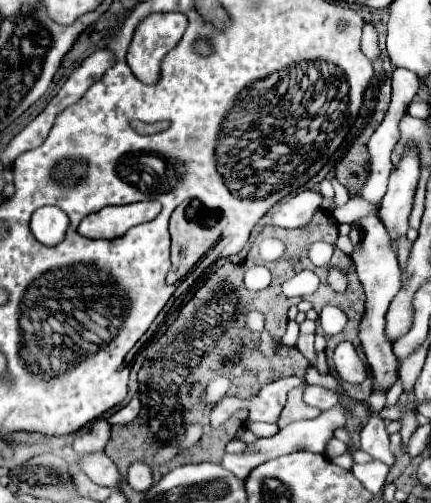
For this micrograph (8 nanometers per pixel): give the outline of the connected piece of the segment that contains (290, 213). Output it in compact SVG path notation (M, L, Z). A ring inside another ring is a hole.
M298 189L294 193L288 193L268 211L270 225L284 229L304 227L320 209L320 201L320 193L314 193L310 189Z

